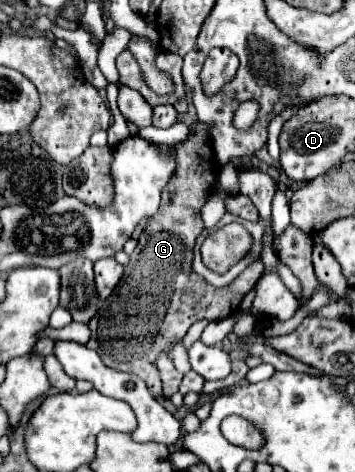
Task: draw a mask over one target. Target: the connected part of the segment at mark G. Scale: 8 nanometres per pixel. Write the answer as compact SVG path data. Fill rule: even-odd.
M200 122L192 128L188 140L176 146L176 170L162 192L160 208L146 222L122 280L88 322L92 336L86 346L96 350L106 366L138 374L156 398L164 396L156 366L158 354L170 354L194 322L202 318L220 320L236 312L242 296L256 286L264 270L262 260L254 260L228 288L218 290L202 282L190 268L196 236L204 228L200 208L210 198L218 176L218 164L212 158L214 150L208 138L208 126Z

